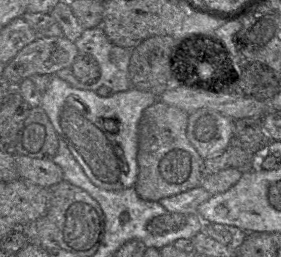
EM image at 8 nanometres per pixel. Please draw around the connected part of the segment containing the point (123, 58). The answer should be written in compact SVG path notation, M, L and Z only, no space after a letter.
M101 26L84 29L74 43L79 53L89 54L97 61L100 77L93 84L84 84L73 75L71 68L58 71L55 74L57 77L74 88L94 92L101 87L108 87L113 93L127 91L132 87L128 75L131 49L114 45Z

